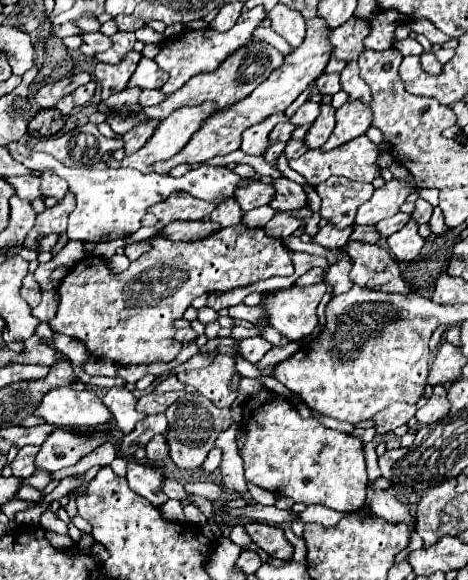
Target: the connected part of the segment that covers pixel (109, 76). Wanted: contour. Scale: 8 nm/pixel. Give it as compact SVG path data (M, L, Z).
M130 50L122 58L122 62L118 62L118 64L96 64L94 76L102 86L102 100L106 100L108 96L122 92L126 88L126 84L128 84L130 76L134 74L140 58L142 58L140 52Z

